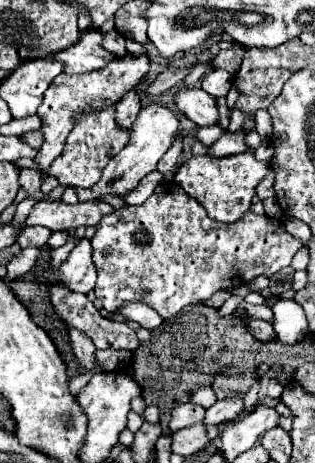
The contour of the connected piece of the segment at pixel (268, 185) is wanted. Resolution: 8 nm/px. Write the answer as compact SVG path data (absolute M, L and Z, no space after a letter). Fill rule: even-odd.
M268 172L266 174L266 178L258 184L258 188L256 188L256 194L258 194L258 198L260 200L274 200L274 176Z

